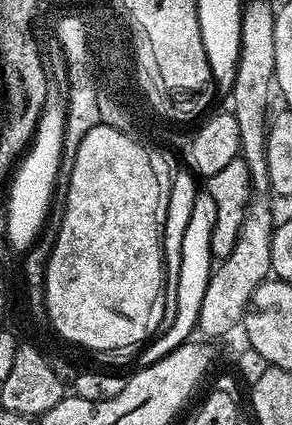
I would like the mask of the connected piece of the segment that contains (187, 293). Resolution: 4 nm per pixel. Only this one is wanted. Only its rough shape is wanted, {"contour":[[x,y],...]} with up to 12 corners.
{"contour":[[199,193],[181,245],[176,320],[145,347],[147,366],[195,333],[212,269],[216,200]]}

